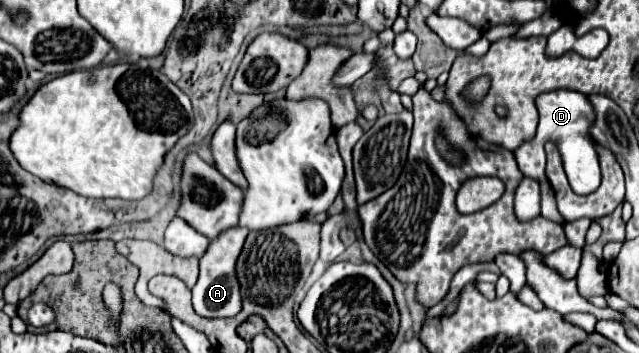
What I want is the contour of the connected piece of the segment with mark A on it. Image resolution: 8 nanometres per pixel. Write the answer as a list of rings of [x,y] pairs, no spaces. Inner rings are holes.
[[[235,225],[233,229],[225,229],[217,241],[209,243],[209,249],[199,259],[199,281],[193,287],[193,307],[201,317],[233,317],[241,311],[241,295],[239,283],[235,277],[235,263],[241,253],[249,229]]]

